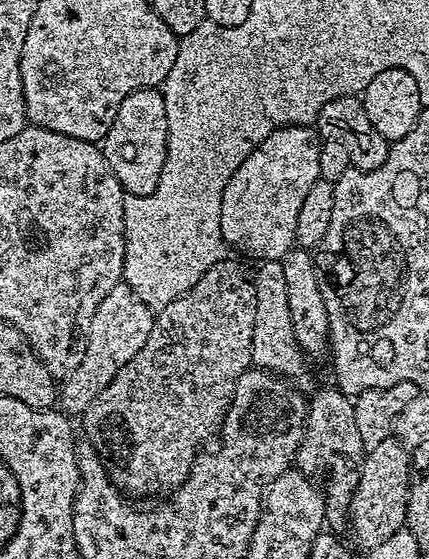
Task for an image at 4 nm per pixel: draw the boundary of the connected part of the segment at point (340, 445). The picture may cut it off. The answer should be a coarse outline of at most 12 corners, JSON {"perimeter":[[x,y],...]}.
{"perimeter":[[350,395],[308,399],[295,466],[325,495],[338,536],[365,453]]}

